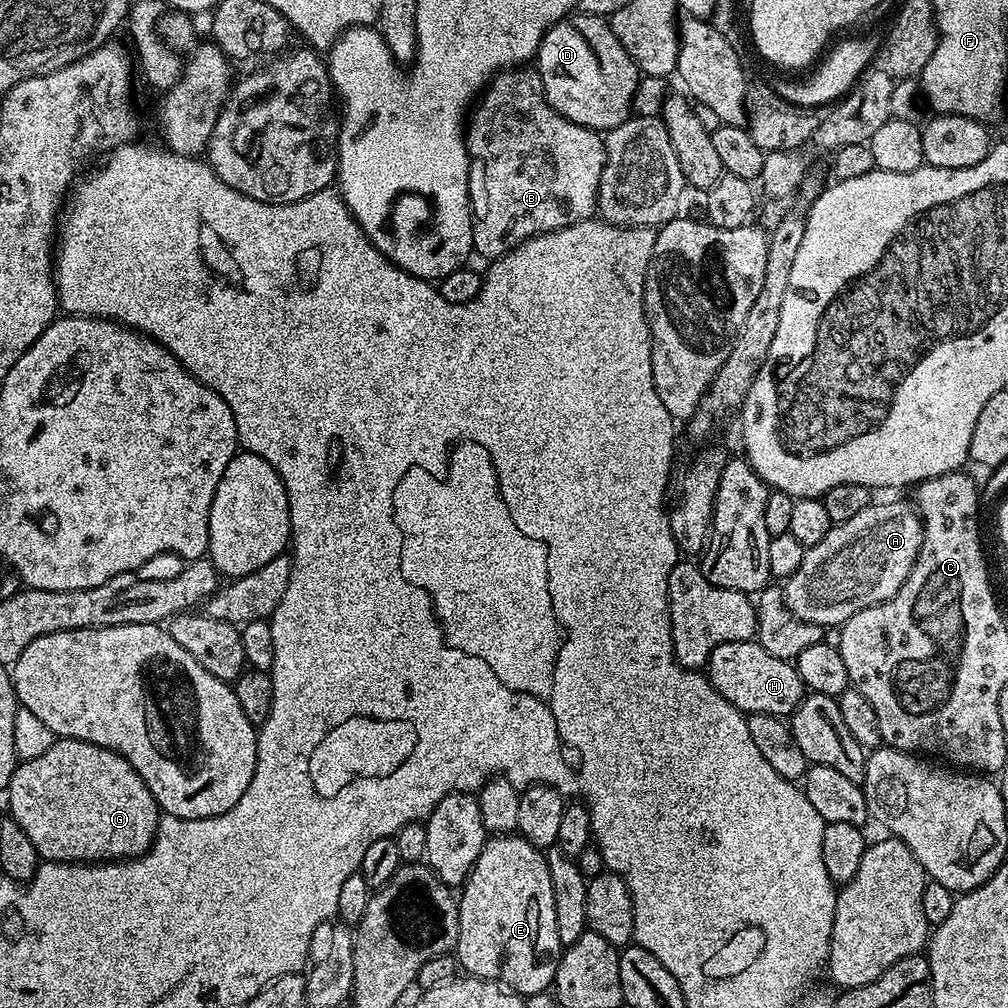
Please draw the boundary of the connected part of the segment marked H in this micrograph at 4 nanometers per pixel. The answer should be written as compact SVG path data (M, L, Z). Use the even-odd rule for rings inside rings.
M755 639L742 642L726 642L710 654L706 665L706 675L712 684L712 689L726 702L730 702L739 712L762 714L781 718L791 717L796 708L802 703L806 689L798 674L795 663L782 658L774 658Z

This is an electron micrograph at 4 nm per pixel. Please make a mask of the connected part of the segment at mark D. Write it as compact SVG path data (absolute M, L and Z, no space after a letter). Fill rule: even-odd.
M572 14L559 20L542 38L534 64L542 78L548 105L570 122L606 134L611 128L617 128L619 124L630 119L634 90L642 73L635 60L630 58L630 54L622 46L622 42L618 42L611 23L605 17Z

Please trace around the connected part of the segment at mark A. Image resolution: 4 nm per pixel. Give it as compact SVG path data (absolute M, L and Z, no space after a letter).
M888 500L885 504L870 503L866 510L850 518L850 522L833 524L818 546L805 548L802 566L798 566L798 570L794 570L794 574L790 574L782 584L786 606L794 616L806 622L821 626L845 624L850 617L858 614L858 610L866 610L866 606L881 604L898 594L918 558L923 541L924 523L911 503L903 504L900 500Z

